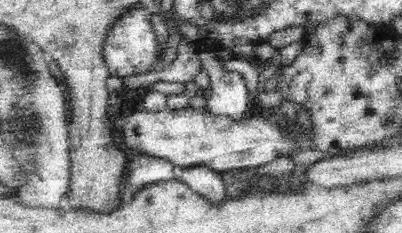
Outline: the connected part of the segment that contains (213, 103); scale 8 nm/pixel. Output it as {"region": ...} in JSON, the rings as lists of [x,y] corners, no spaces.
{"region":[[[207,56],[207,58],[201,58],[201,60],[203,61],[204,68],[207,69],[207,74],[211,76],[205,110],[214,116],[229,119],[230,122],[239,122],[241,119],[245,119],[250,114],[250,101],[242,76],[236,71],[225,71],[217,58],[209,60],[209,56]]]}

